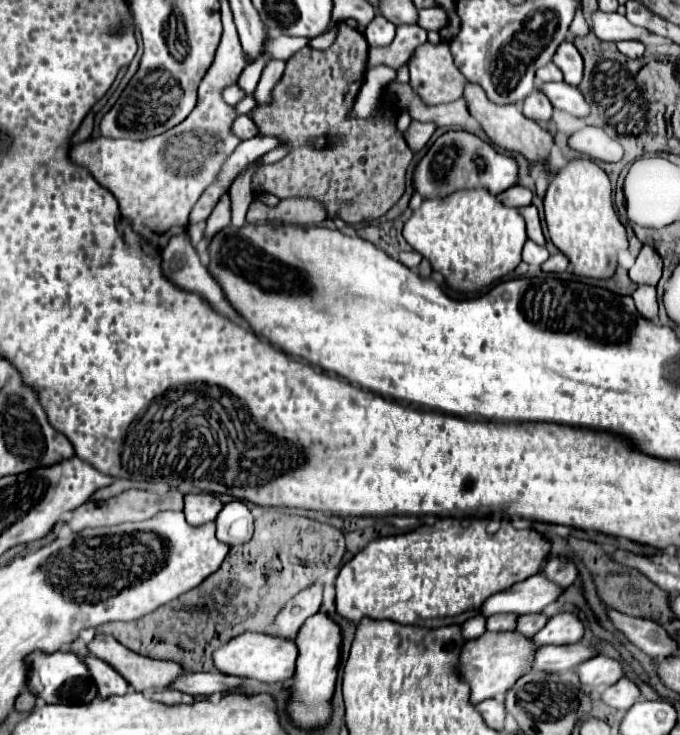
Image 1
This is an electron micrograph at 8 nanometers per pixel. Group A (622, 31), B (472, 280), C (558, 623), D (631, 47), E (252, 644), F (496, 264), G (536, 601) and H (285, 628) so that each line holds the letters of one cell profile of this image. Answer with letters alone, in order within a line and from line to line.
A
B F
C
D
E
G
H

